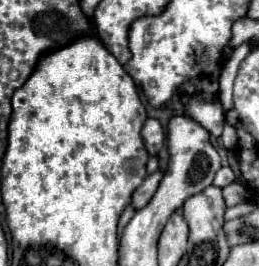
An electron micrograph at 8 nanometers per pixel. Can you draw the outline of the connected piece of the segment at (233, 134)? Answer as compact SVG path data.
M225 125L225 131L223 131L223 135L221 135L223 145L225 145L227 149L235 149L237 139L239 139L239 137L237 137L237 129L231 127L231 125Z

